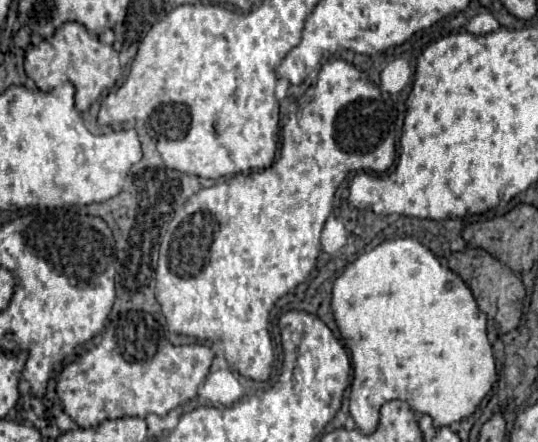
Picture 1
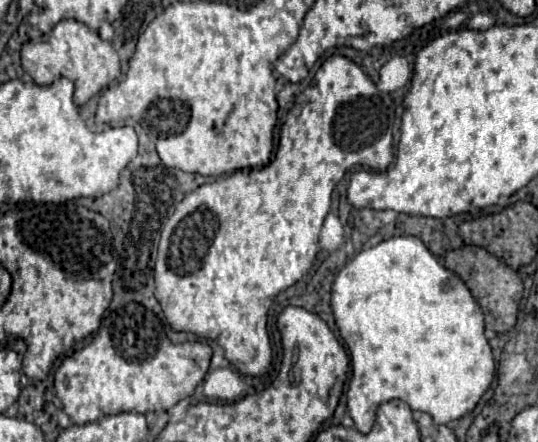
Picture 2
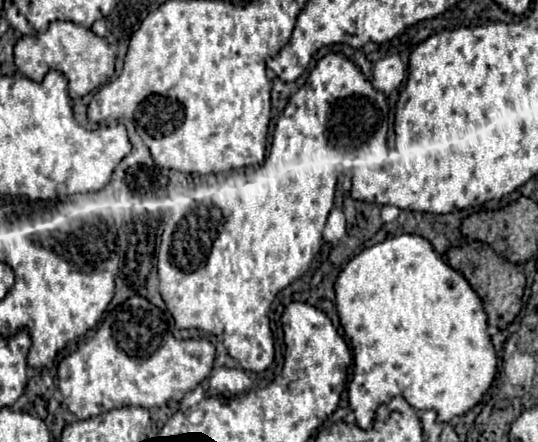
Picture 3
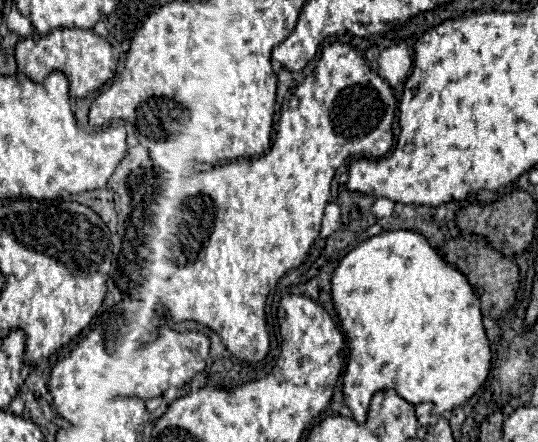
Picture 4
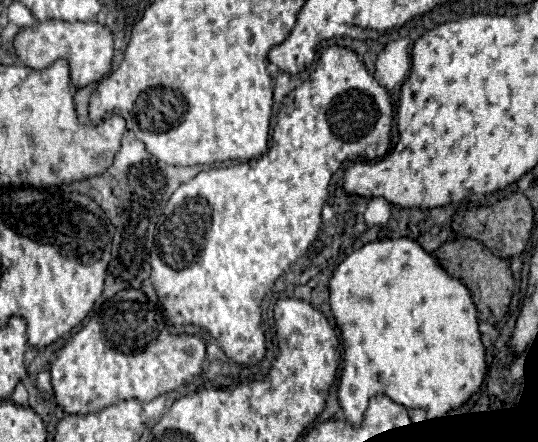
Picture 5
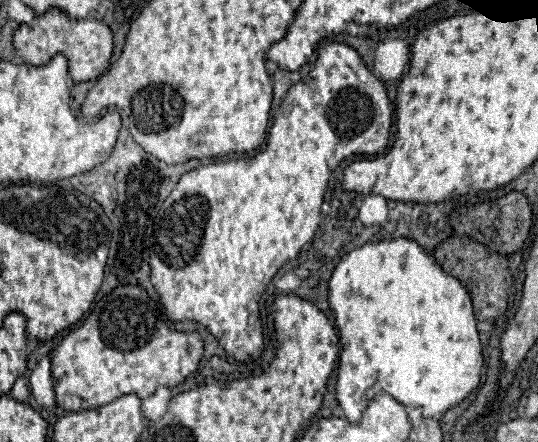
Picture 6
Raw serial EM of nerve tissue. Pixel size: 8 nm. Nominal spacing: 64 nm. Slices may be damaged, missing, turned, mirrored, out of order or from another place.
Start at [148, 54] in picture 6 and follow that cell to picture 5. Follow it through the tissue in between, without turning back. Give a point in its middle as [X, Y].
[195, 79]

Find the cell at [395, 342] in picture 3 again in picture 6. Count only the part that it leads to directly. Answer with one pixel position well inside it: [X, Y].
[407, 329]

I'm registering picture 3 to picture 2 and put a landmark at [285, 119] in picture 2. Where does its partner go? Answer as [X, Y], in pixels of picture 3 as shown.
[280, 120]

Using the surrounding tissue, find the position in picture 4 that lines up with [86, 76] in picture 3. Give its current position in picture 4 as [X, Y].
[89, 81]

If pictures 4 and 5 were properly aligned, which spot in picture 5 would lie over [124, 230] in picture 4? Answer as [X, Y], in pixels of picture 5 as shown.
[126, 224]

